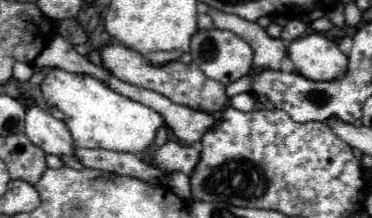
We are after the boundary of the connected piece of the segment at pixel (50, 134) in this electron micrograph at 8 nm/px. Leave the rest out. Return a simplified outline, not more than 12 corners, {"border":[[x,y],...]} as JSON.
{"border":[[32,99],[26,103],[26,137],[52,155],[72,155],[64,121]]}

